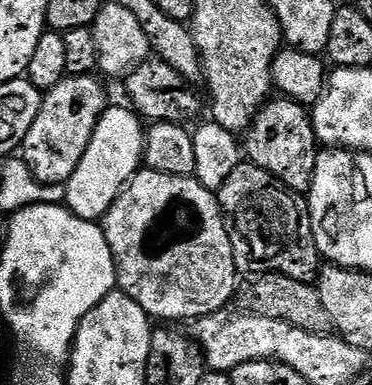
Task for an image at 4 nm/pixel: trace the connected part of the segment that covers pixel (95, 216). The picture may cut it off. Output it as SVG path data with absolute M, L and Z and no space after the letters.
M127 107L104 109L93 131L93 139L89 139L89 147L85 147L81 163L77 163L77 171L73 171L73 175L67 180L66 208L81 219L98 222L109 211L109 207L113 207L124 185L130 183L136 173L140 172L144 164L144 144L145 125L138 113Z

